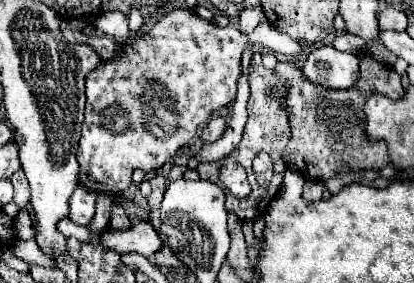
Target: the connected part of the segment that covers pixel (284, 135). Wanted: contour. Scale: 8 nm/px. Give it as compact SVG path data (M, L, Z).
M254 53L254 55L252 55L252 63L250 63L250 75L248 75L248 83L250 83L250 101L248 101L248 123L246 123L246 127L244 127L244 137L242 137L242 141L240 141L236 149L238 150L237 158L240 158L240 163L245 163L245 171L249 171L249 176L256 179L253 172L253 159L254 157L256 157L256 155L260 153L260 151L266 151L266 153L270 155L273 162L273 170L274 165L285 165L285 162L282 158L282 151L284 151L284 147L286 147L286 143L288 143L288 139L290 139L290 125L288 125L288 117L286 117L286 111L282 109L282 103L278 101L278 99L282 99L282 93L286 93L286 81L284 81L284 79L280 79L280 77L276 77L274 69L266 69L266 67L262 65L262 55L260 55L260 53Z

